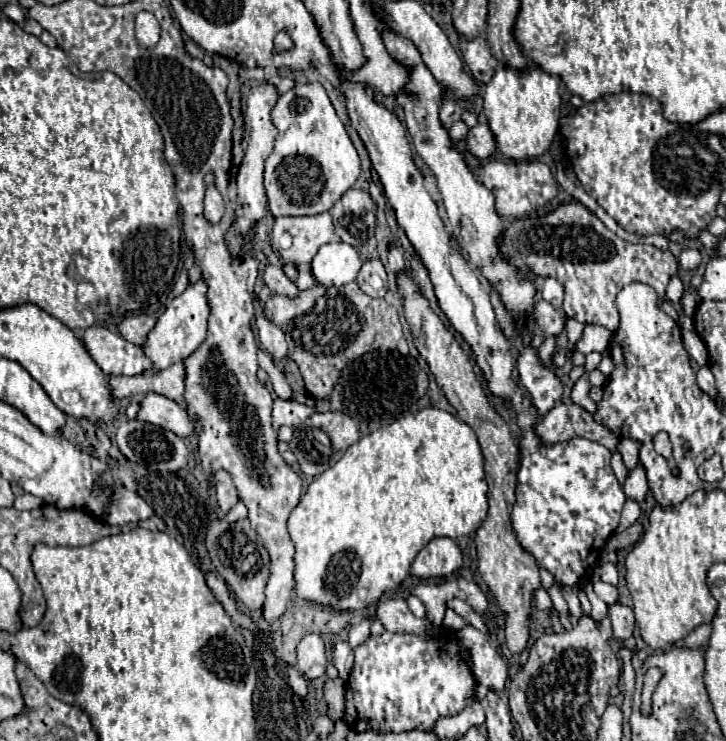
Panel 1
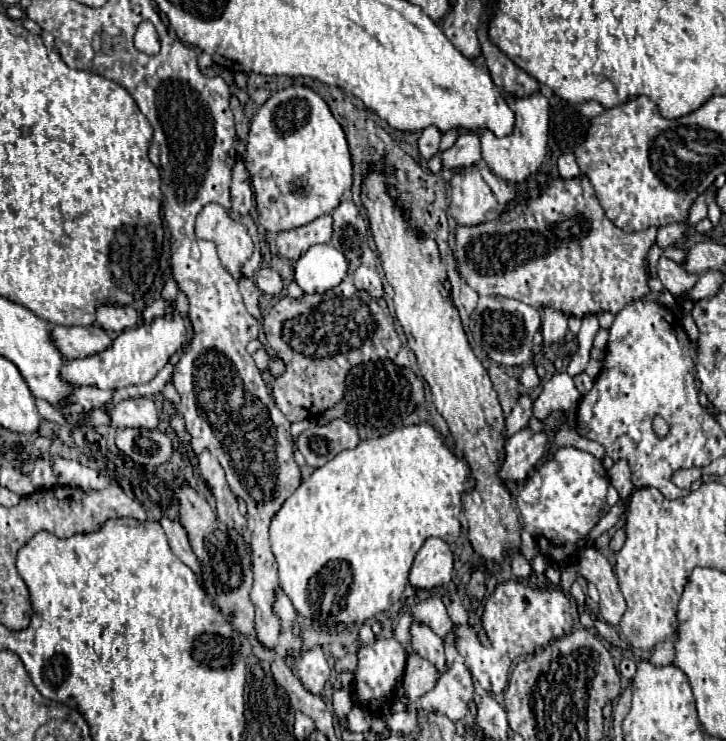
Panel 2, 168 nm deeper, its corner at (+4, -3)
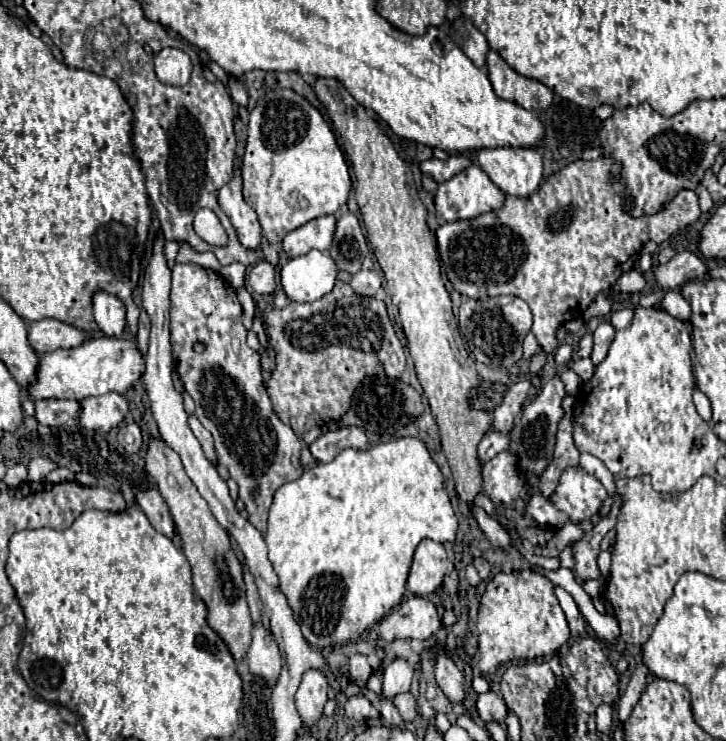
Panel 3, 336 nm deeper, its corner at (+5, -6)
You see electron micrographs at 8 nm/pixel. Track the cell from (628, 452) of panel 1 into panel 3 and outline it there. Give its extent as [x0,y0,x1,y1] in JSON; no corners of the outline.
[571,495,621,581]

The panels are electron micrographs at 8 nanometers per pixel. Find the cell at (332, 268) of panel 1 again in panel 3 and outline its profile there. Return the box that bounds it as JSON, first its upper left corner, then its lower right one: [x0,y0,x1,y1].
[281,251,337,303]

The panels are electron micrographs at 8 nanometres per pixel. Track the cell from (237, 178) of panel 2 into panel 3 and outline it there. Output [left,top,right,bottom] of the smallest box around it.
[217,171,261,251]

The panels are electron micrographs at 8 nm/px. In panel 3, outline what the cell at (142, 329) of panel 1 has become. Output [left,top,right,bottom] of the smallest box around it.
[93,291,125,337]

